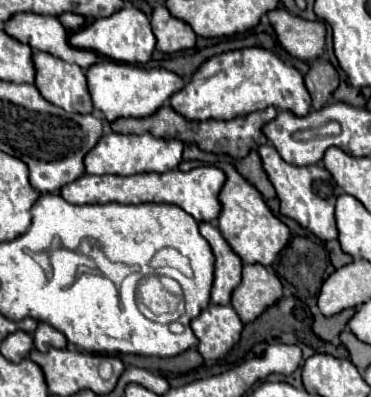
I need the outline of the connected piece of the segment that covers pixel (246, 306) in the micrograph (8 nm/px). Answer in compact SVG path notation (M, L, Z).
M244 264L242 282L232 294L232 308L238 312L244 324L256 320L266 308L282 298L282 284L262 264Z

